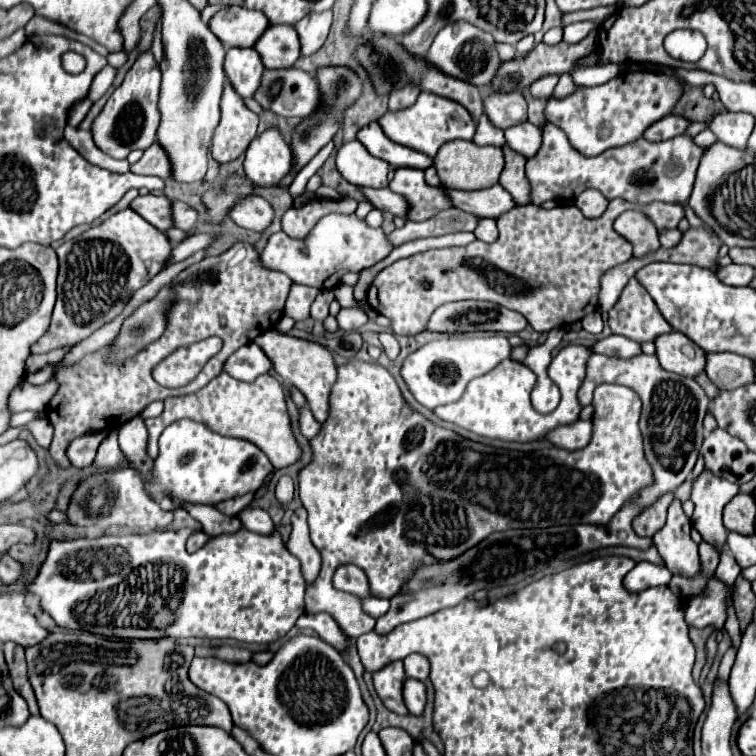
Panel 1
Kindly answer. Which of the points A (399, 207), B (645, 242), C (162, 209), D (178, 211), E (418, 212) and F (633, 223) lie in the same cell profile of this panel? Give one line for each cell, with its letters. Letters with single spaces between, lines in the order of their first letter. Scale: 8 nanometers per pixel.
A
B F
C
D
E

